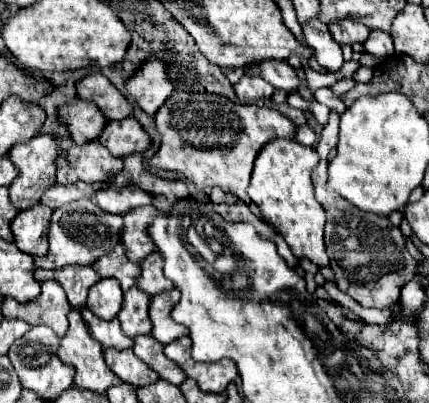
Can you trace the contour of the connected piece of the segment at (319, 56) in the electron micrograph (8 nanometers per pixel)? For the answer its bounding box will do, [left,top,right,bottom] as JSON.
[303,19,343,71]

